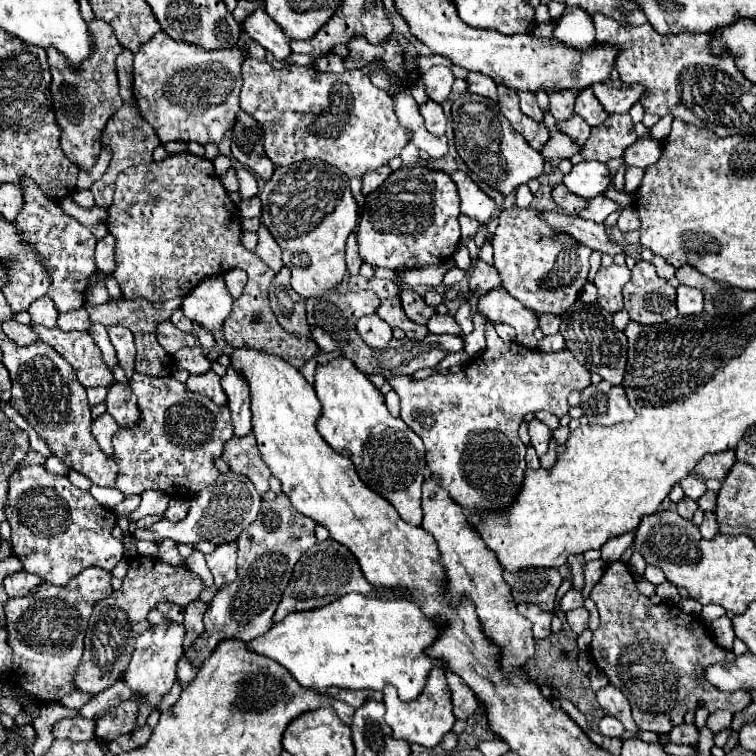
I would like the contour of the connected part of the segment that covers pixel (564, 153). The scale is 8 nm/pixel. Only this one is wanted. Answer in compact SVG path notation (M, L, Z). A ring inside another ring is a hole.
M545 111L545 119L543 123L551 129L551 139L545 143L545 147L541 149L541 155L545 161L553 161L553 159L571 159L575 153L579 153L579 145L575 145L567 135L559 133L555 127L555 119L551 113Z

